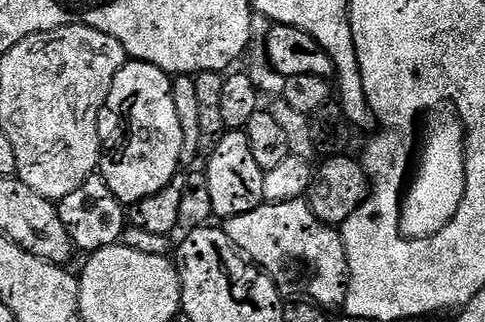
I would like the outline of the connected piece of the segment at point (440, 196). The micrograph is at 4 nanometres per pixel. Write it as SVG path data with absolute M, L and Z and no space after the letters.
M455 114L431 116L432 124L428 132L423 132L422 146L418 151L418 162L414 167L414 174L407 184L404 193L404 206L400 208L400 232L408 239L429 239L440 231L446 231L450 221L458 213L464 200L466 189L466 169L464 168L464 125Z

